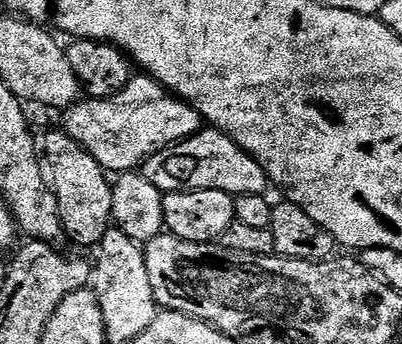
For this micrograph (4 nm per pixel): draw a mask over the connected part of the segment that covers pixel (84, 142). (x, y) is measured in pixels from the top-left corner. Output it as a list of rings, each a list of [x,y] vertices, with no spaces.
[[[132,75],[126,86],[103,99],[83,98],[62,113],[62,131],[97,160],[108,173],[120,174],[138,169],[143,161],[162,148],[203,131],[205,121],[187,101],[176,96],[154,76]]]

